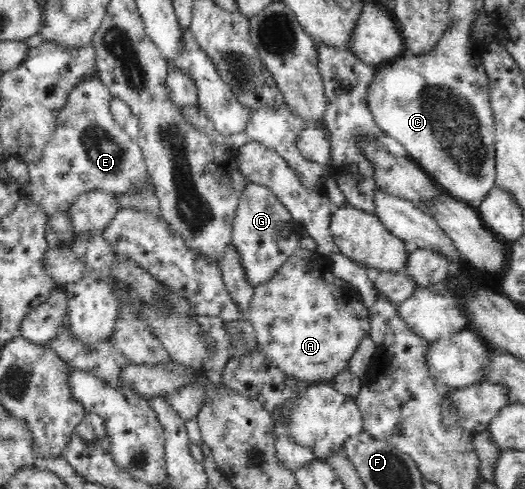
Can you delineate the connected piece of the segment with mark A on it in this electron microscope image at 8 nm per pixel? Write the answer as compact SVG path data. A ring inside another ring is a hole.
M302 248L295 251L267 283L254 288L248 316L256 333L258 350L286 375L310 383L331 383L339 373L348 372L348 361L360 339L370 335L369 308L363 304L361 294L351 284L331 273L332 266L332 257L323 257Z

